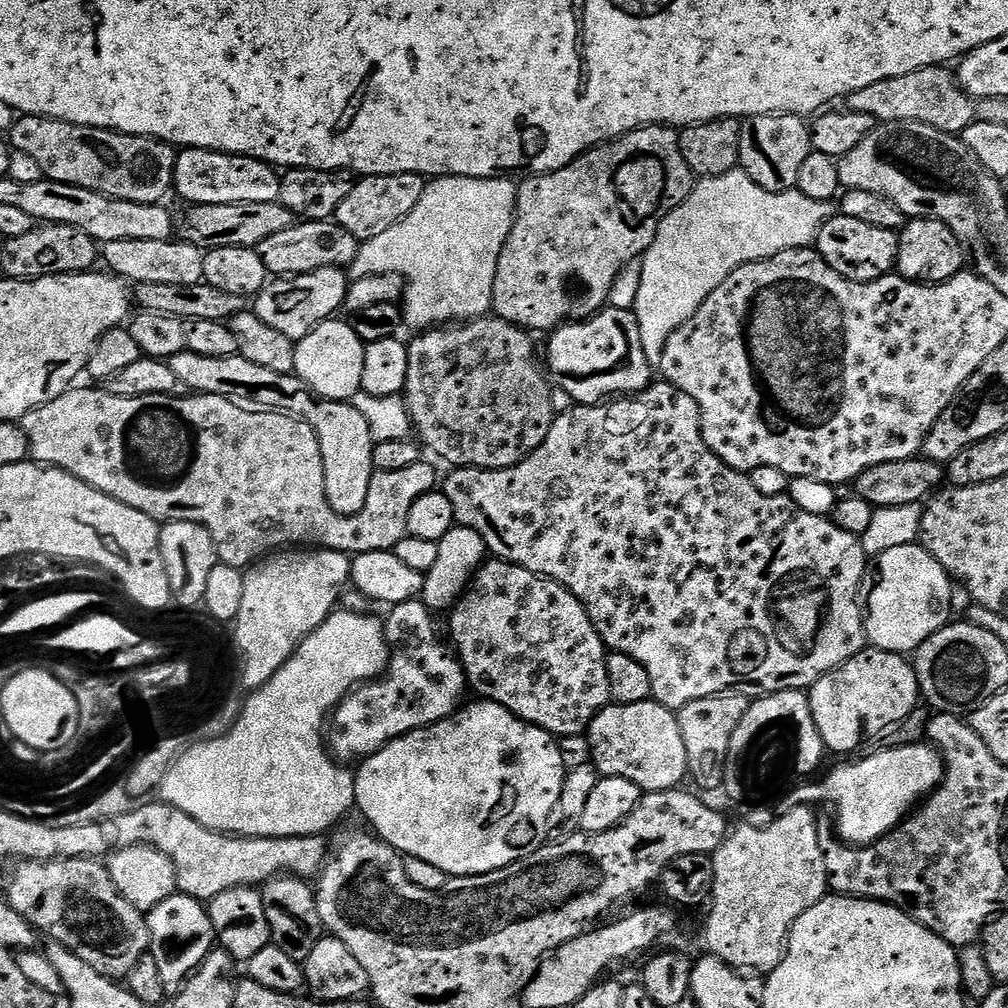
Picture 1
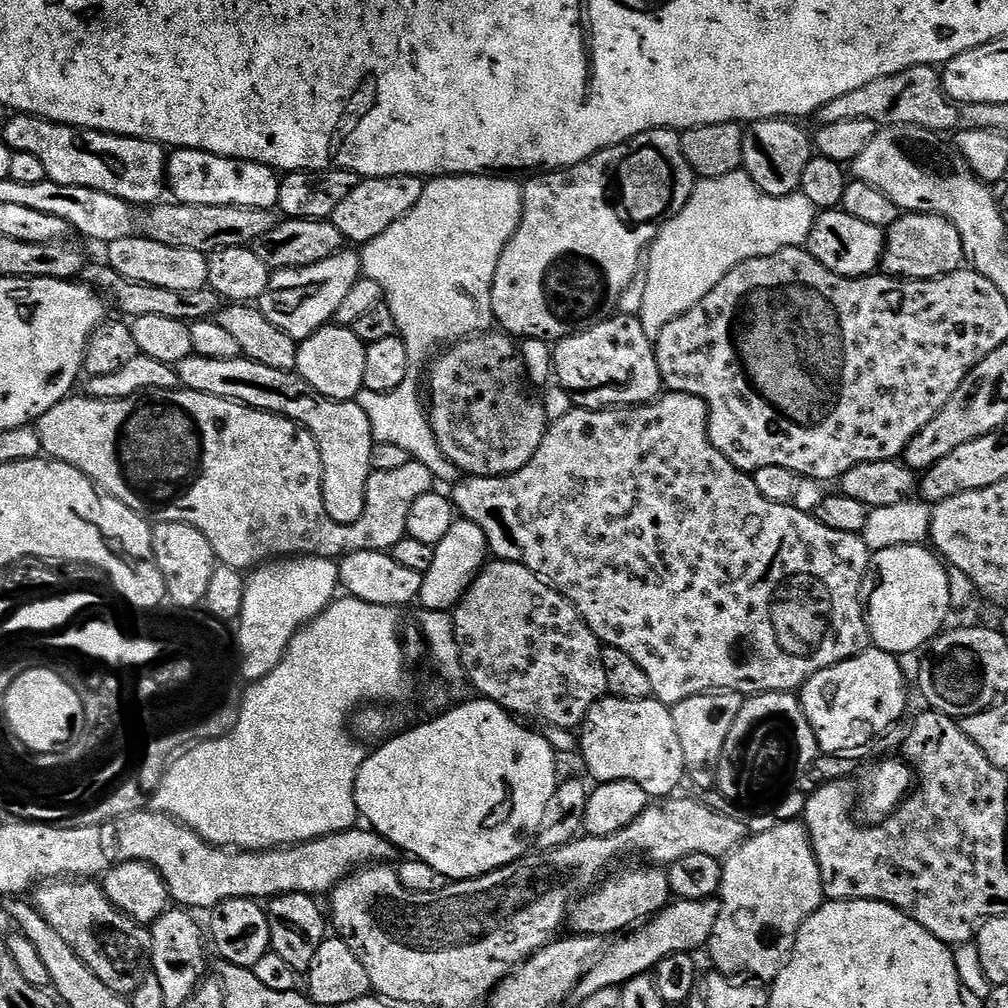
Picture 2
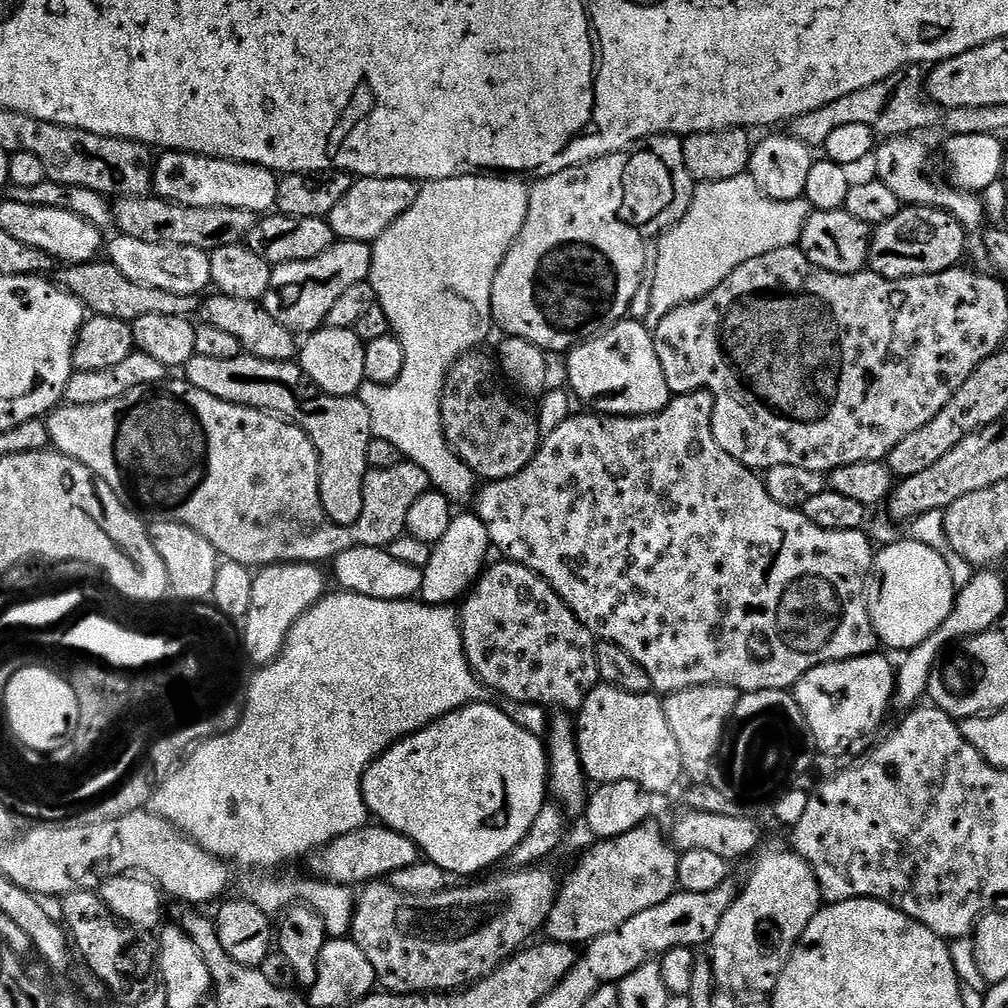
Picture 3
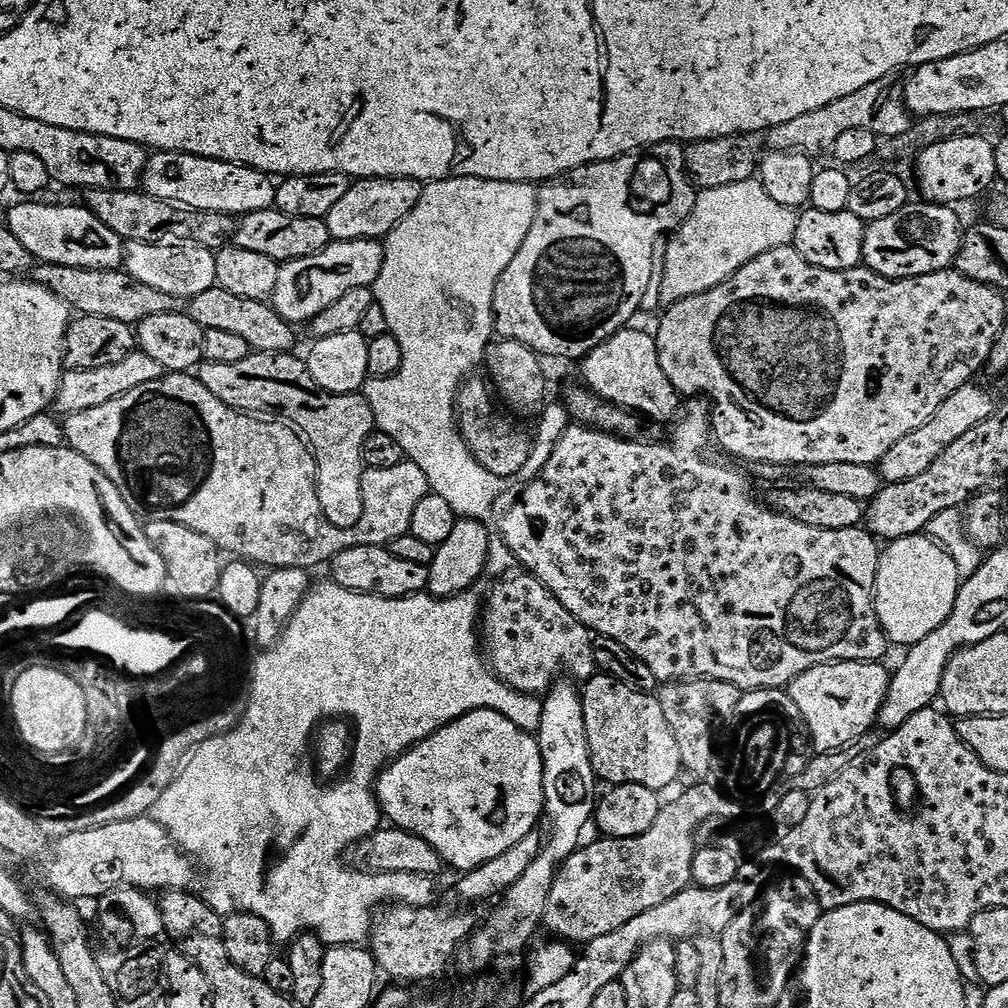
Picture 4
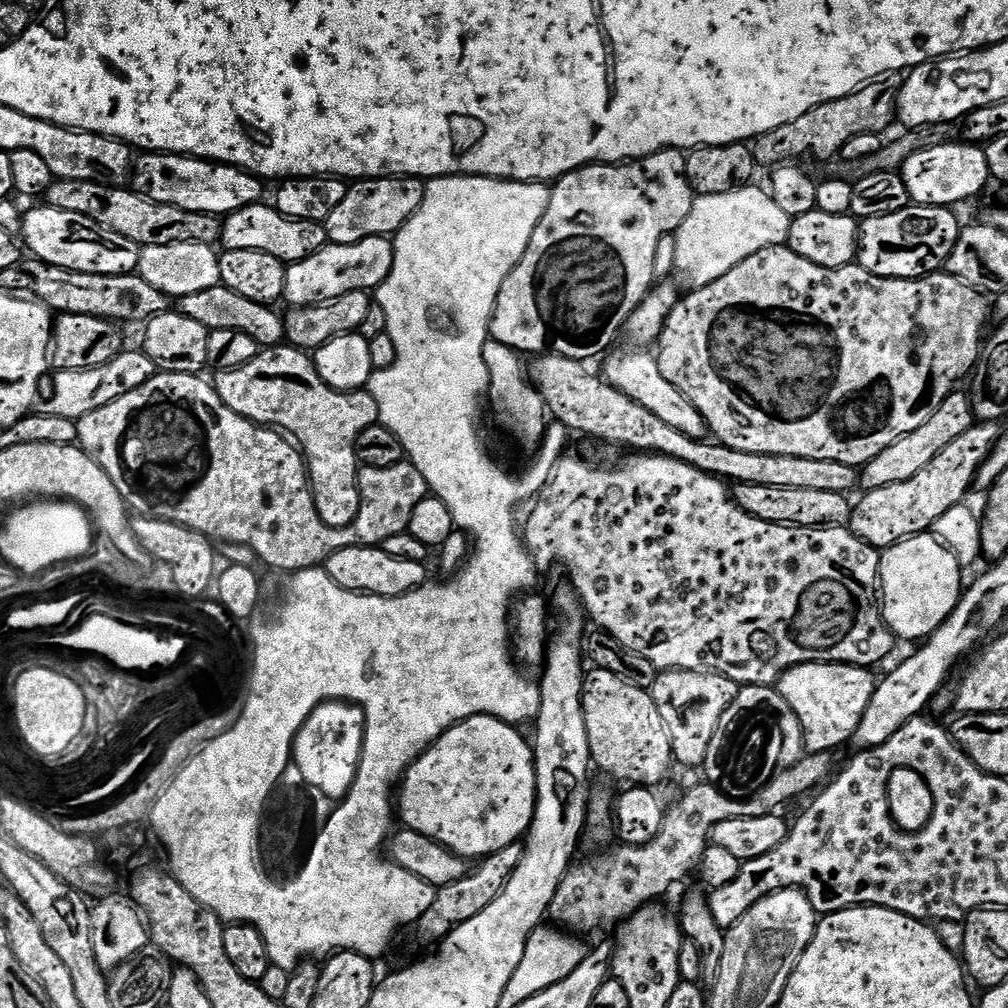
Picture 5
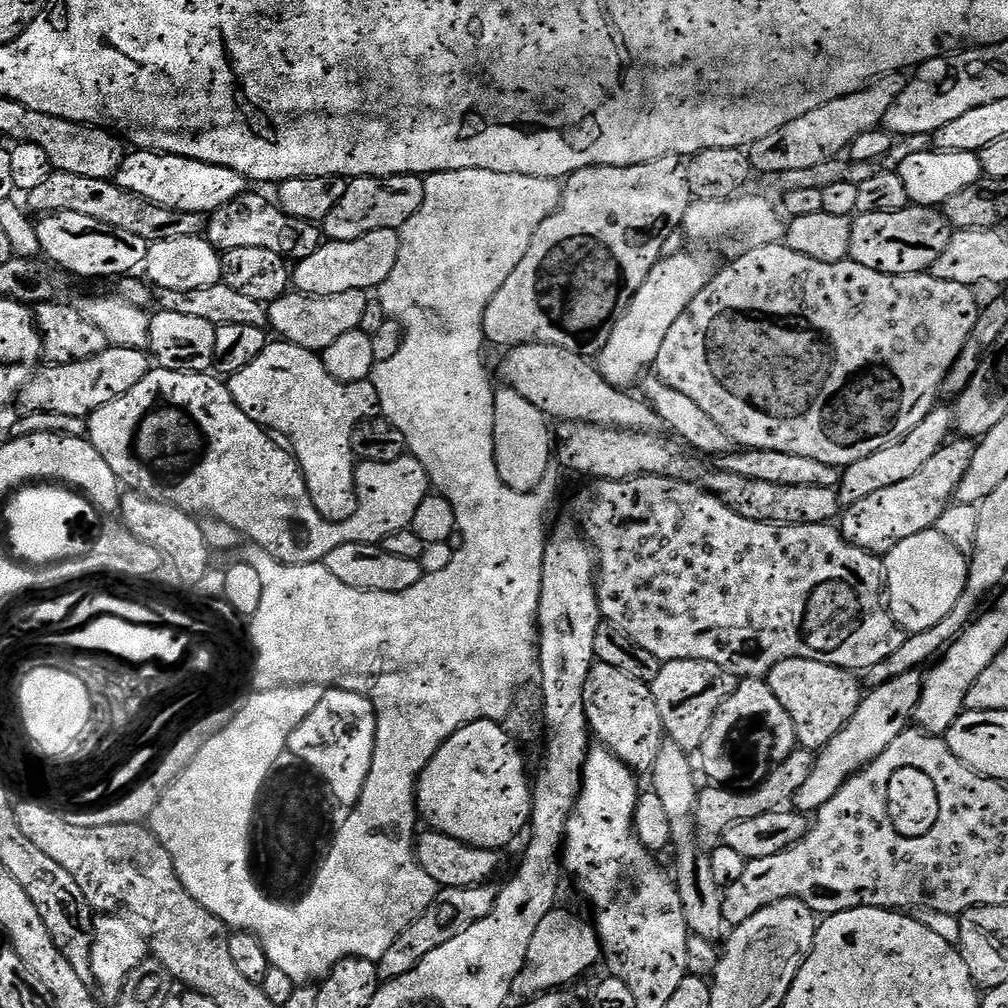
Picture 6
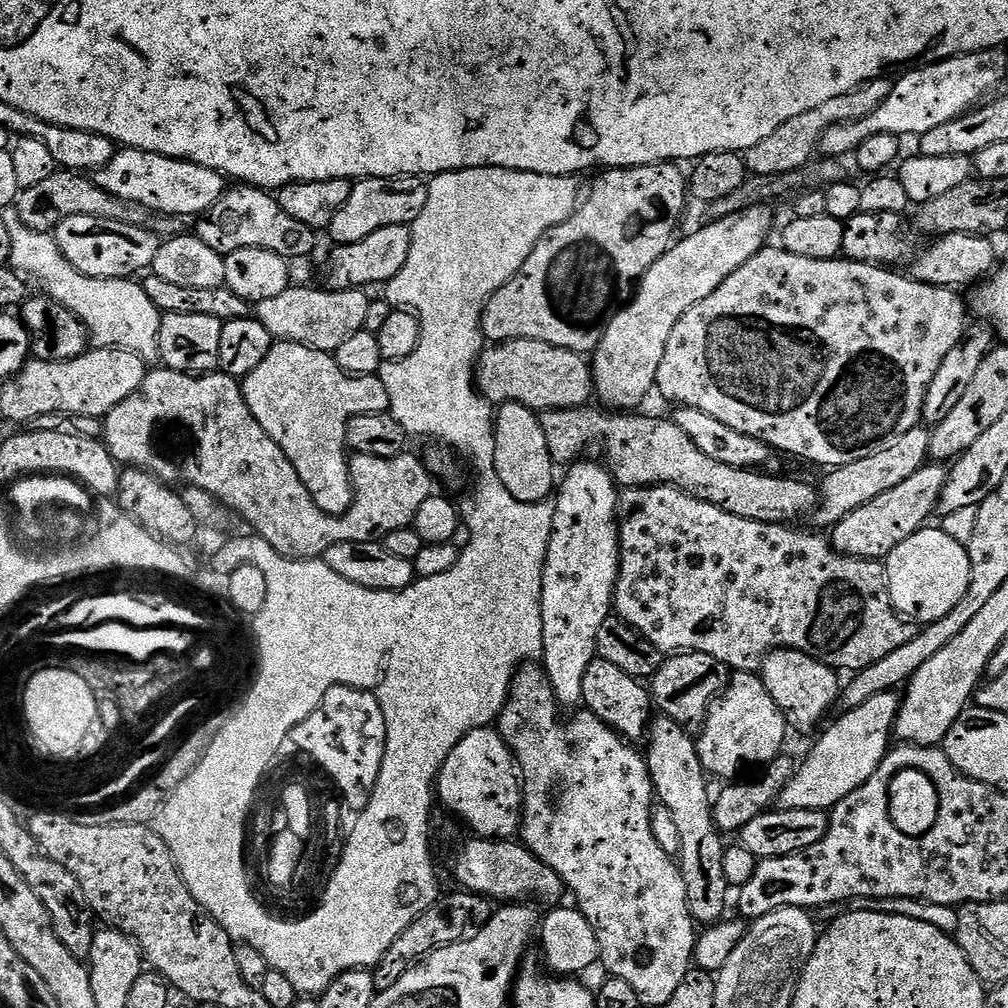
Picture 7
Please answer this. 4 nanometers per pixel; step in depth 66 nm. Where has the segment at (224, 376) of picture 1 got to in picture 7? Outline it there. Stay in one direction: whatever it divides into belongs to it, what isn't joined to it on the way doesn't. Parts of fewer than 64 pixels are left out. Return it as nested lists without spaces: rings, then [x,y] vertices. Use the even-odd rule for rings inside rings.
[[[281,340],[273,343],[270,354],[262,358],[262,363],[251,374],[243,377],[242,387],[250,414],[254,414],[258,426],[270,434],[282,454],[290,458],[302,486],[306,486],[310,498],[314,498],[314,506],[331,516],[346,514],[352,505],[352,473],[346,426],[350,418],[358,414],[388,412],[389,395],[379,375],[352,376],[340,369],[333,353]]]

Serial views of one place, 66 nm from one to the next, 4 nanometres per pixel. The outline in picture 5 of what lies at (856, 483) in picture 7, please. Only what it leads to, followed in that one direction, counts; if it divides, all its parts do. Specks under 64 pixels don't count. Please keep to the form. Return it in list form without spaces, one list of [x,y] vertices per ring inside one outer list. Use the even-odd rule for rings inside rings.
[[[953,390],[944,399],[942,406],[938,406],[938,410],[930,414],[930,418],[926,418],[926,422],[922,422],[918,430],[914,430],[914,434],[906,434],[898,438],[898,442],[886,446],[886,450],[882,450],[878,458],[870,458],[870,462],[866,462],[859,469],[859,487],[864,492],[869,492],[878,490],[882,486],[894,486],[898,482],[906,482],[914,478],[914,474],[919,474],[925,466],[930,466],[930,462],[934,462],[934,458],[938,458],[938,454],[942,454],[942,450],[946,450],[946,446],[950,446],[954,438],[966,434],[966,430],[970,430],[974,423],[972,401],[967,391],[960,391]]]

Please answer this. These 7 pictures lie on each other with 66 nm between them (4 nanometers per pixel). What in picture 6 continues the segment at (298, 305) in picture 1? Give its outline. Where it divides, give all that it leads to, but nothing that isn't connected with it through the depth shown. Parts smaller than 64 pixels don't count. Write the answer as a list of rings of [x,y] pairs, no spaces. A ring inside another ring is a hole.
[[[395,228],[374,230],[374,234],[366,234],[354,242],[328,240],[321,243],[310,258],[295,265],[290,280],[295,291],[303,296],[333,296],[346,294],[346,290],[376,290],[382,282],[386,282],[386,278],[390,278],[390,270],[394,270],[394,262],[398,262],[399,249],[400,234]]]

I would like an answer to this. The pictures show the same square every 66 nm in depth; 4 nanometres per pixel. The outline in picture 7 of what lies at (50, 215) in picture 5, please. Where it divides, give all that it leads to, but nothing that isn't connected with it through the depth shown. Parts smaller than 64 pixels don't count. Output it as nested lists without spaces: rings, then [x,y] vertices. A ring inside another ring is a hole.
[[[85,216],[66,218],[54,229],[54,235],[70,266],[82,274],[103,280],[122,280],[135,277],[135,272],[147,273],[162,243],[151,227],[139,228],[133,224]]]

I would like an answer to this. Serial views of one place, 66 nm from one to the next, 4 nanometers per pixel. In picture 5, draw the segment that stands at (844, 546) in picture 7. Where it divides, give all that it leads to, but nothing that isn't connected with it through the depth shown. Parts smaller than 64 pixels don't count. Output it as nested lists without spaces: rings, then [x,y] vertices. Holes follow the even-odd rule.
[[[996,422],[973,423],[972,428],[966,430],[966,434],[954,438],[954,442],[950,442],[950,446],[946,446],[946,450],[942,450],[942,454],[938,454],[938,458],[934,458],[930,466],[925,466],[919,474],[914,474],[914,478],[906,482],[898,482],[894,486],[882,486],[878,490],[864,492],[861,500],[857,499],[853,503],[852,513],[846,526],[854,535],[862,538],[862,542],[866,542],[877,550],[894,546],[911,536],[925,535],[929,530],[935,529],[938,518],[942,518],[946,510],[965,503],[967,496],[964,495],[970,490],[973,491],[978,470],[984,465],[988,455],[992,453],[992,445],[1000,439],[1001,431],[1001,425]]]

